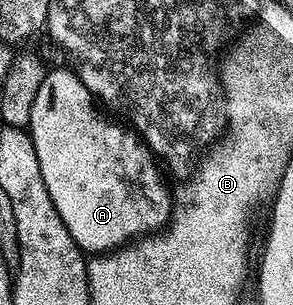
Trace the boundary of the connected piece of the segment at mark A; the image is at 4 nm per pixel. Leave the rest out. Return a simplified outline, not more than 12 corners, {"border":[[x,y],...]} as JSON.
{"border":[[50,68],[28,127],[44,188],[90,256],[158,234],[156,155]]}

